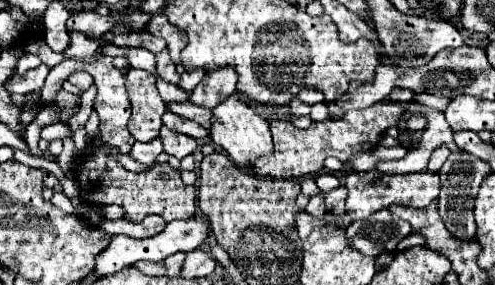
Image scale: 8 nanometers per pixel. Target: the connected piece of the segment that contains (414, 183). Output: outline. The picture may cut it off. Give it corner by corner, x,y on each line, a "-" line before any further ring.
352,171
344,185
348,187
348,199
346,199
346,215
354,221
366,219
376,211
388,209
392,205
404,205
414,209
424,209
430,203
434,203
440,195
440,177
438,173
420,171
420,173
408,173
408,175
386,175
380,171
366,171
356,173

